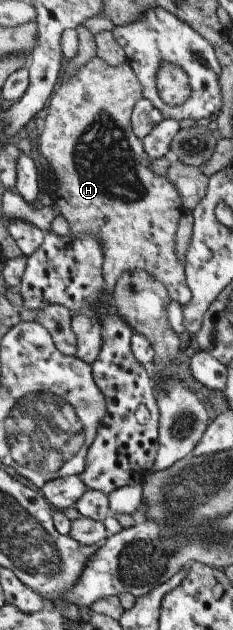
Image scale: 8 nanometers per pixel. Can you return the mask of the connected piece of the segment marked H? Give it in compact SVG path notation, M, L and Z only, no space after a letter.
M95 56L82 67L78 67L74 75L70 75L66 81L56 84L47 101L44 122L39 124L38 152L49 166L49 201L57 208L57 214L66 219L69 233L94 233L104 253L101 265L104 289L98 303L94 305L94 309L98 311L106 311L110 307L108 295L112 295L114 285L121 274L136 269L146 271L152 279L160 281L170 299L178 301L180 305L184 306L190 301L183 265L174 251L178 221L185 210L174 185L166 177L152 173L142 141L131 131L131 110L140 97L140 85L128 63L110 67Z

